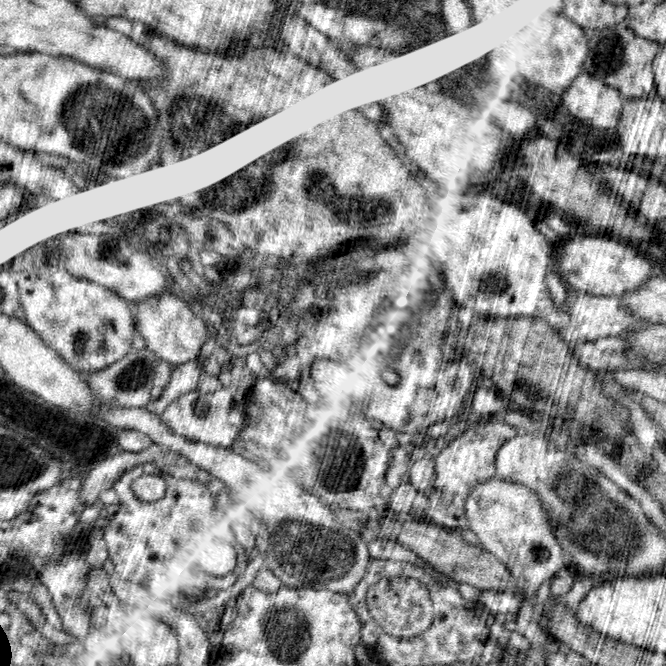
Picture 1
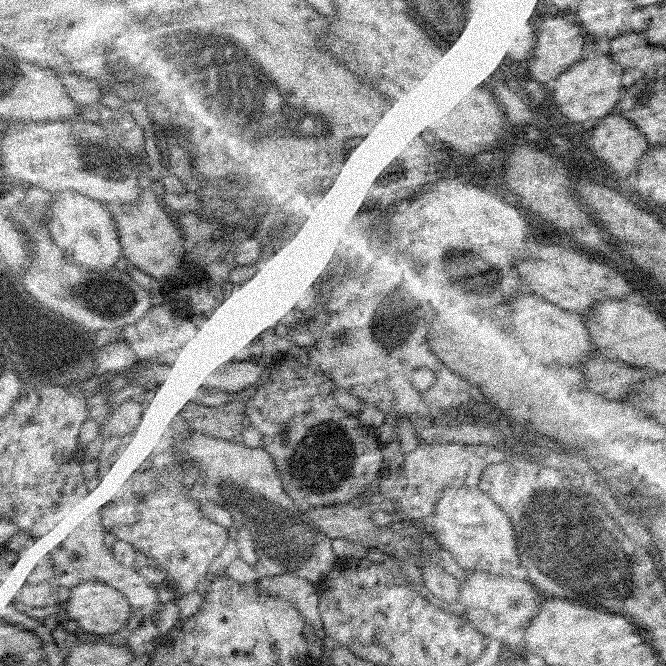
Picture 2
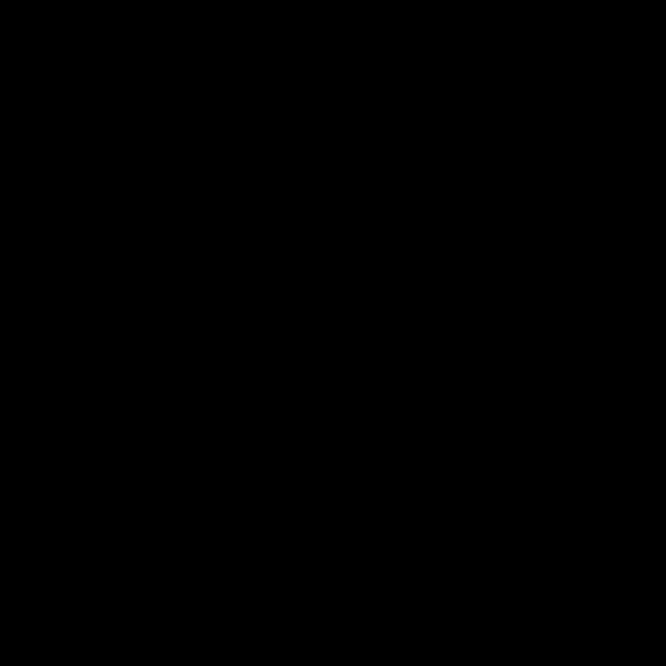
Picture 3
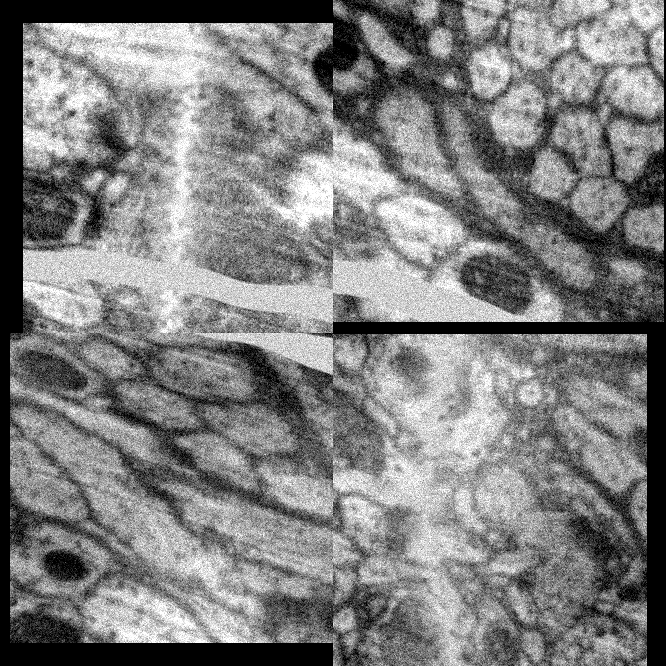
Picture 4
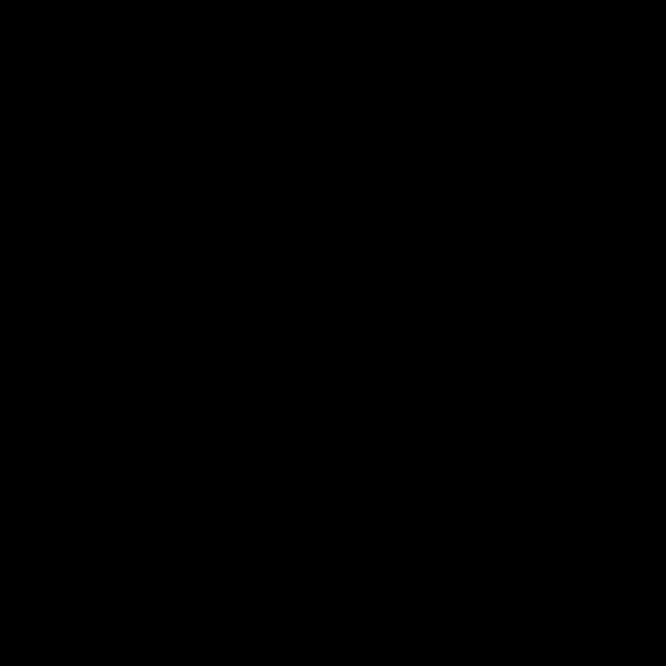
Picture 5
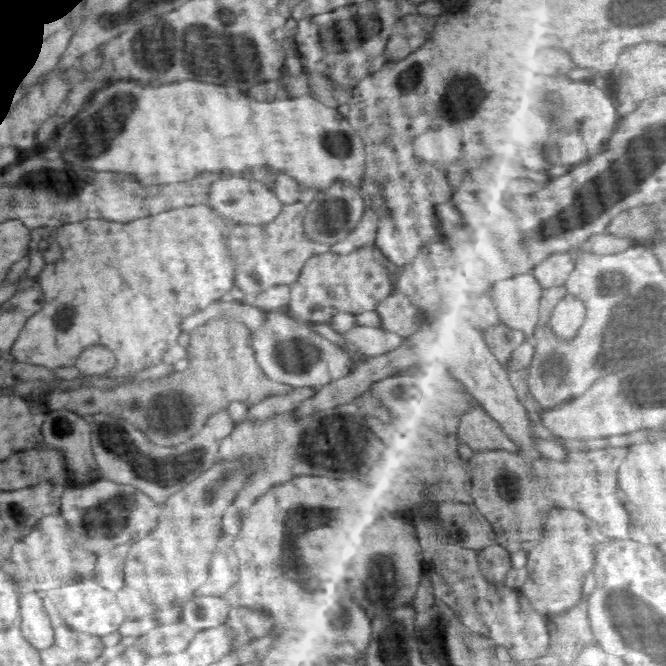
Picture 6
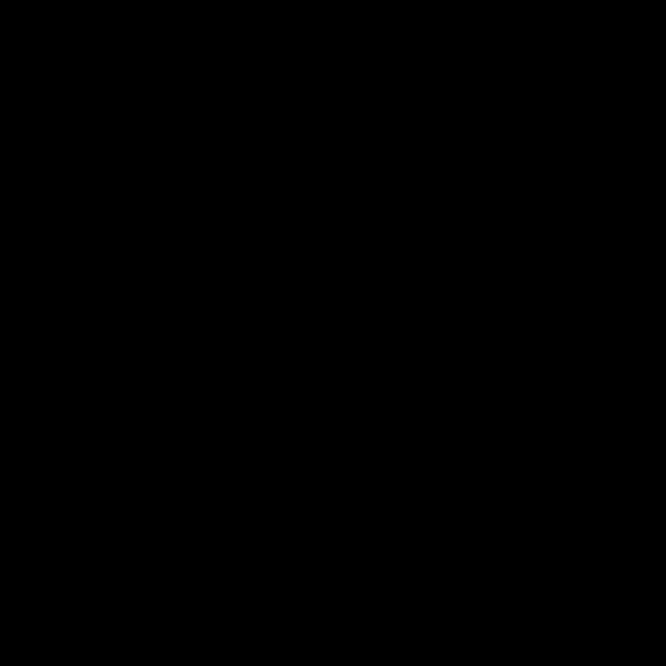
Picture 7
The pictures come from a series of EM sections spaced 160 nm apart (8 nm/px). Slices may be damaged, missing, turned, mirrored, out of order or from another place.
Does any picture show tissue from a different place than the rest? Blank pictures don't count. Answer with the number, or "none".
6

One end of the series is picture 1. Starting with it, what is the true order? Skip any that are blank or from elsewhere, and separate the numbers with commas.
1, 2, 4

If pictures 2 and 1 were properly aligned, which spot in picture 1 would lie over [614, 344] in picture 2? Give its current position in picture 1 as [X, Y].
[609, 309]

